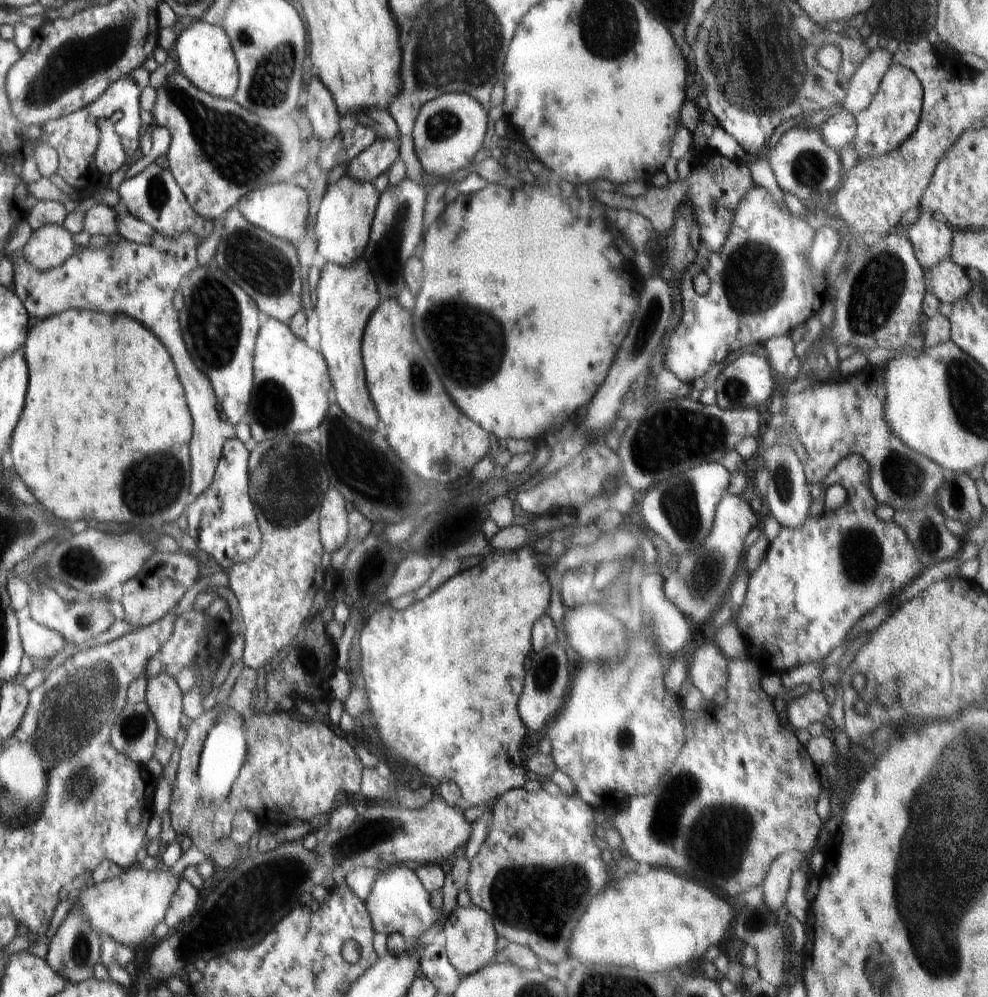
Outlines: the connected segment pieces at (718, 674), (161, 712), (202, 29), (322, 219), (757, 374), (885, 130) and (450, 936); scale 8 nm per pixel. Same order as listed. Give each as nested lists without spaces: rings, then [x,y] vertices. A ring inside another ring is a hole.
[[[711,642],[702,644],[688,660],[688,682],[698,688],[706,703],[712,701],[714,695],[727,686],[727,659],[718,646]]]
[[[160,673],[147,679],[145,701],[157,722],[159,732],[175,742],[183,713],[183,694],[174,676]]]
[[[194,20],[192,26],[183,30],[175,41],[178,69],[201,91],[218,98],[233,99],[239,84],[239,68],[232,50],[231,40],[222,26]]]
[[[346,174],[327,186],[315,222],[317,253],[326,263],[346,266],[363,256],[371,237],[379,195],[373,183],[353,179]]]
[[[742,354],[734,362],[730,362],[718,378],[715,385],[717,399],[716,404],[724,410],[734,409],[758,409],[765,414],[765,408],[770,402],[770,396],[774,390],[774,380],[770,373],[768,360],[756,354]]]
[[[897,62],[891,63],[868,108],[854,115],[857,133],[851,147],[857,150],[859,158],[888,154],[912,136],[920,122],[923,109],[922,93],[921,82],[912,70]]]
[[[474,904],[467,907],[458,905],[452,910],[444,919],[443,933],[449,961],[457,968],[457,971],[463,972],[465,975],[478,972],[497,959],[496,939],[498,936],[492,919],[487,912]]]

